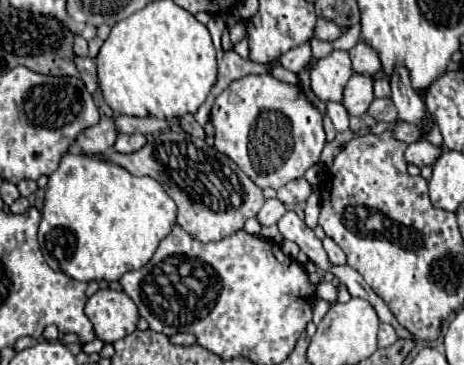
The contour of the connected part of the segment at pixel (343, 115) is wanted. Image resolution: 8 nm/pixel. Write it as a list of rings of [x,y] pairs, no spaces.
[[[327,102],[327,114],[333,120],[333,126],[337,132],[349,130],[349,114],[339,102]]]

